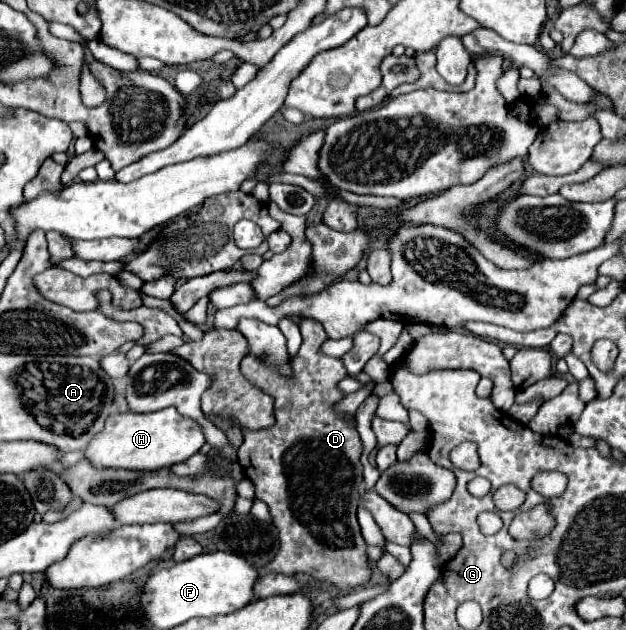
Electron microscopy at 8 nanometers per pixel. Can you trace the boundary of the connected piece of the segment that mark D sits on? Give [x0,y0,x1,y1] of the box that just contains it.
[237,319,373,591]

